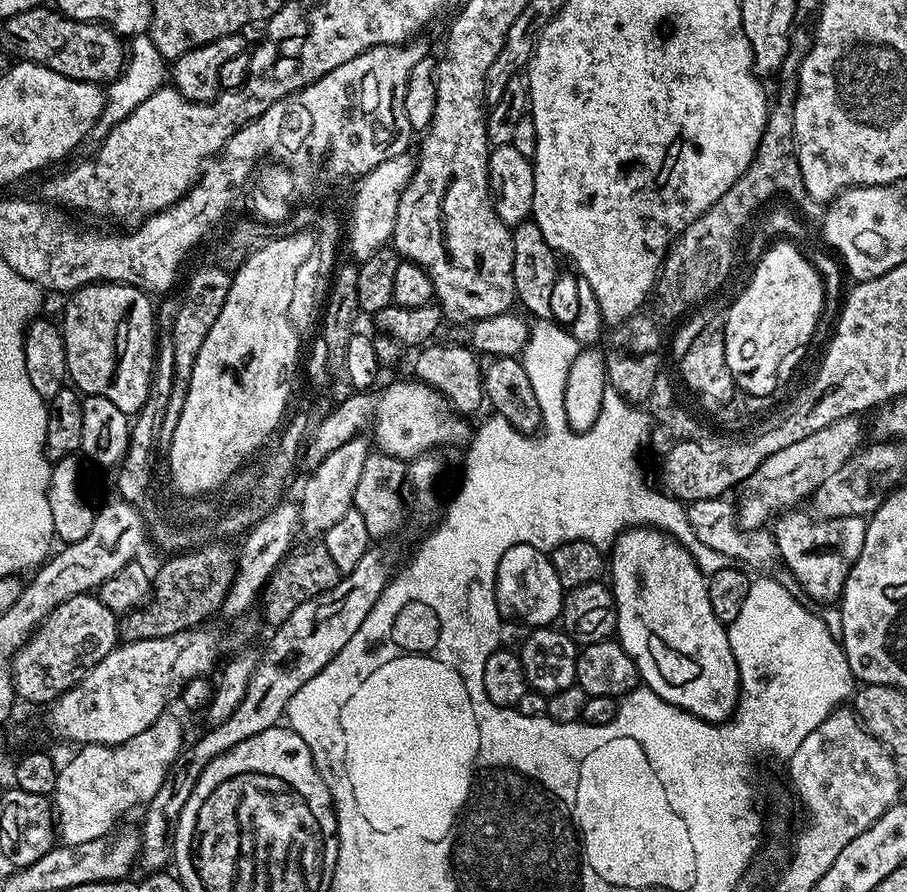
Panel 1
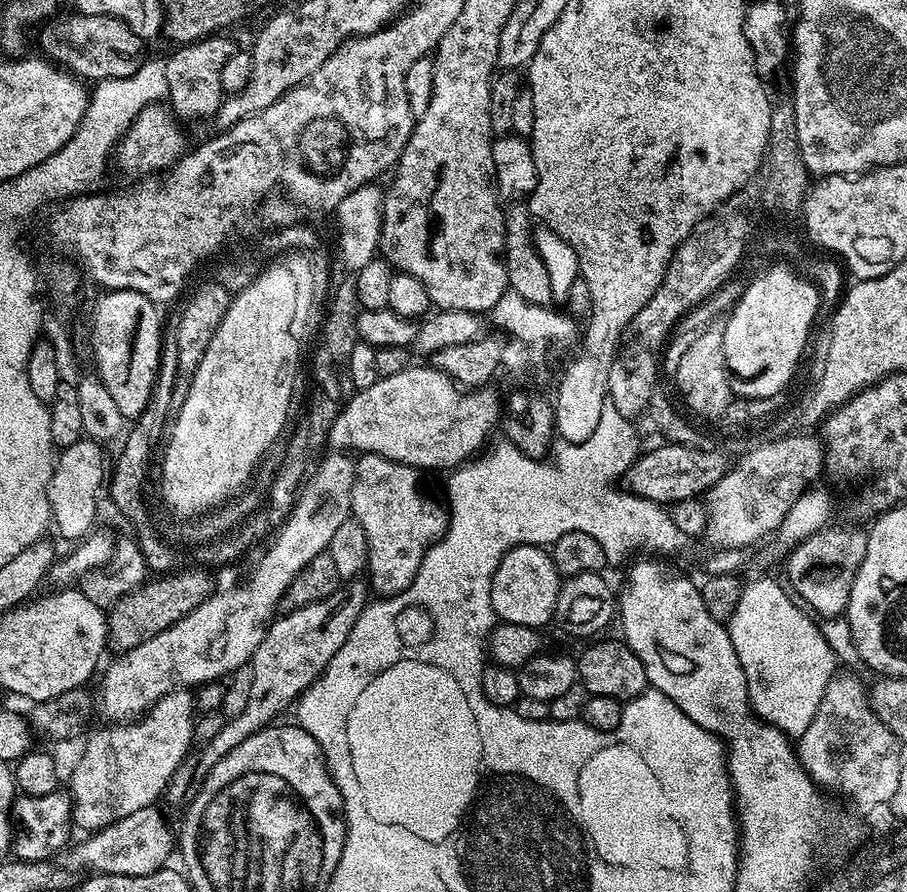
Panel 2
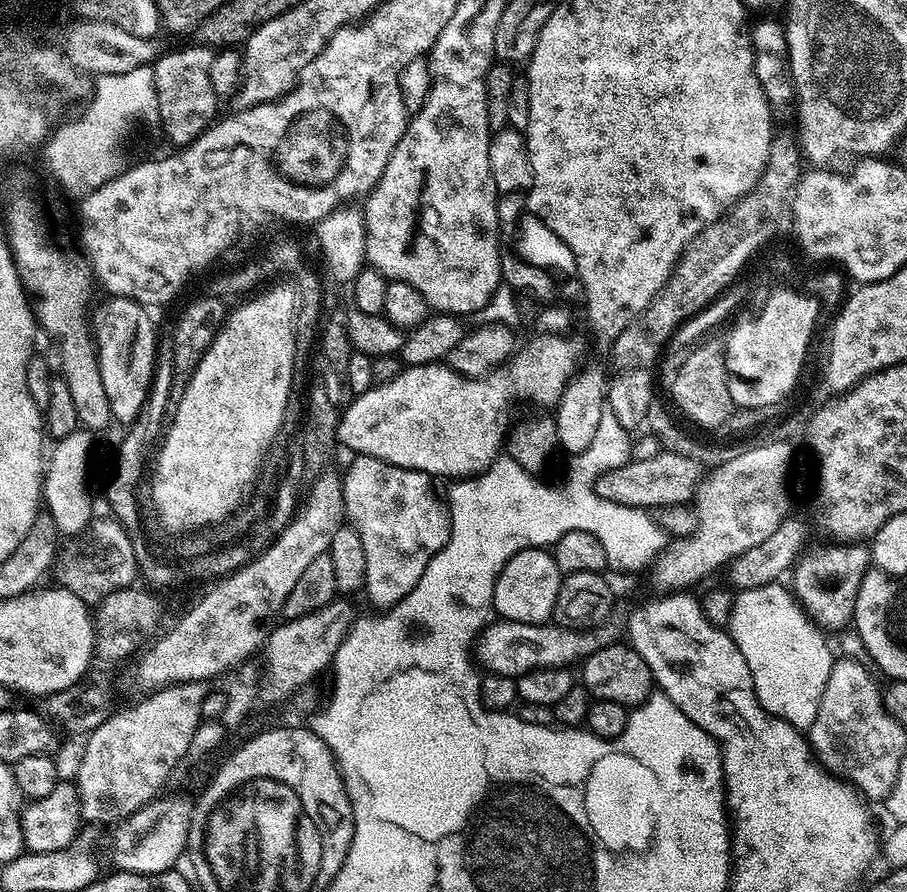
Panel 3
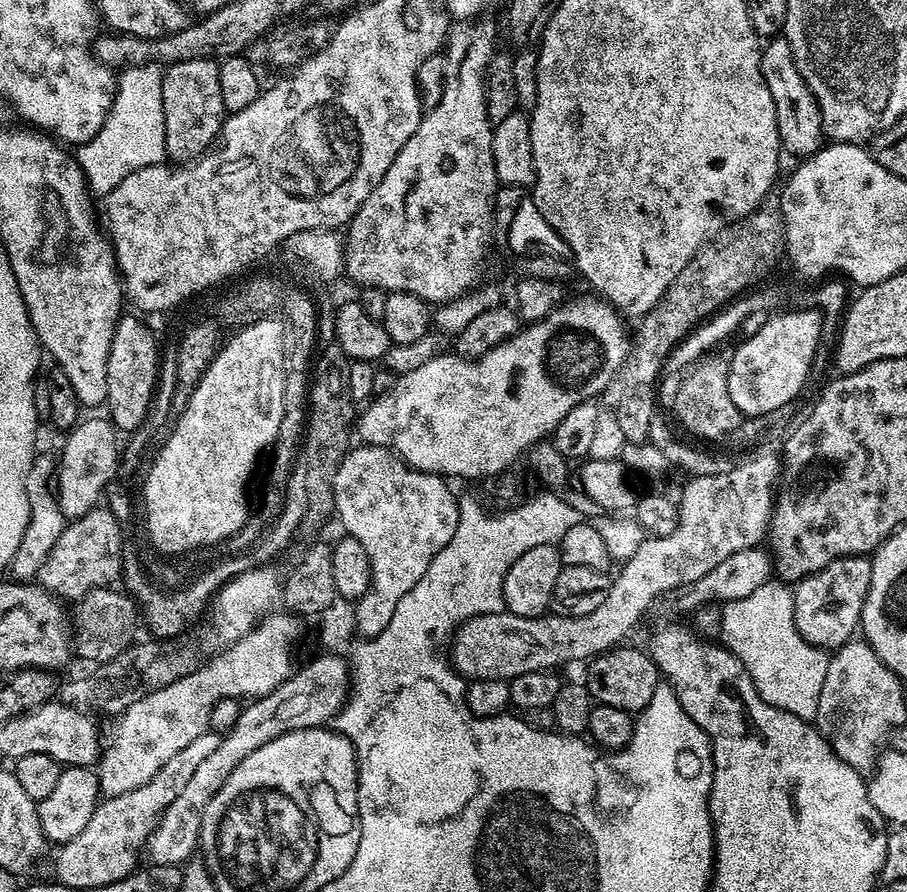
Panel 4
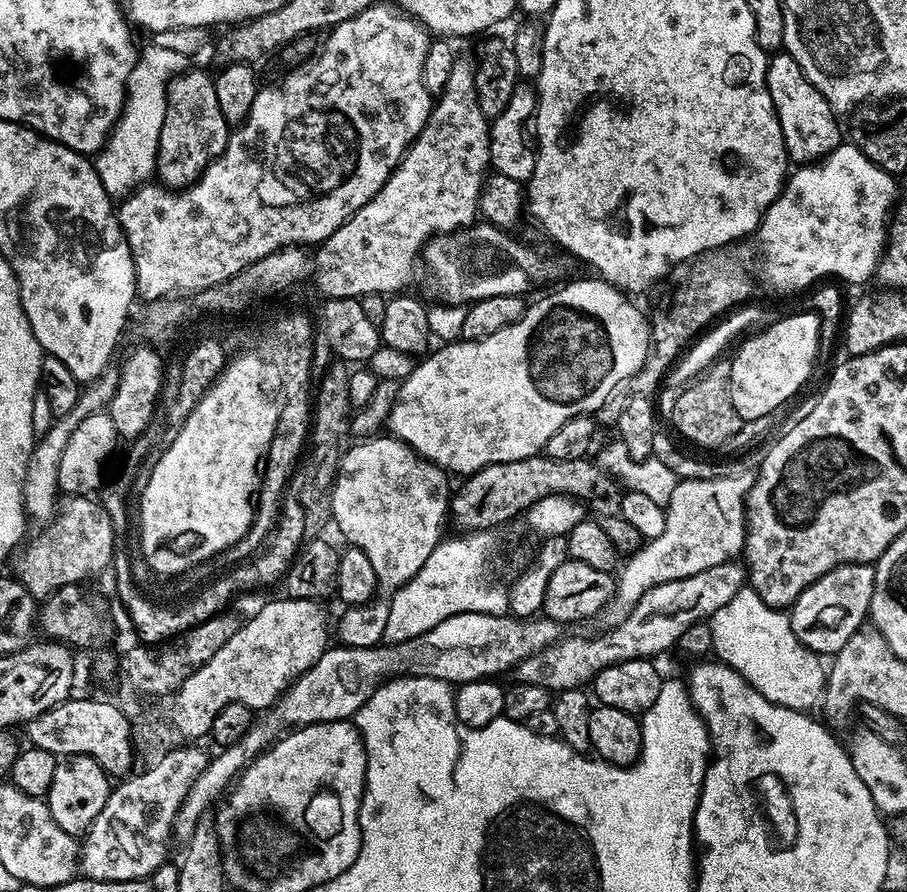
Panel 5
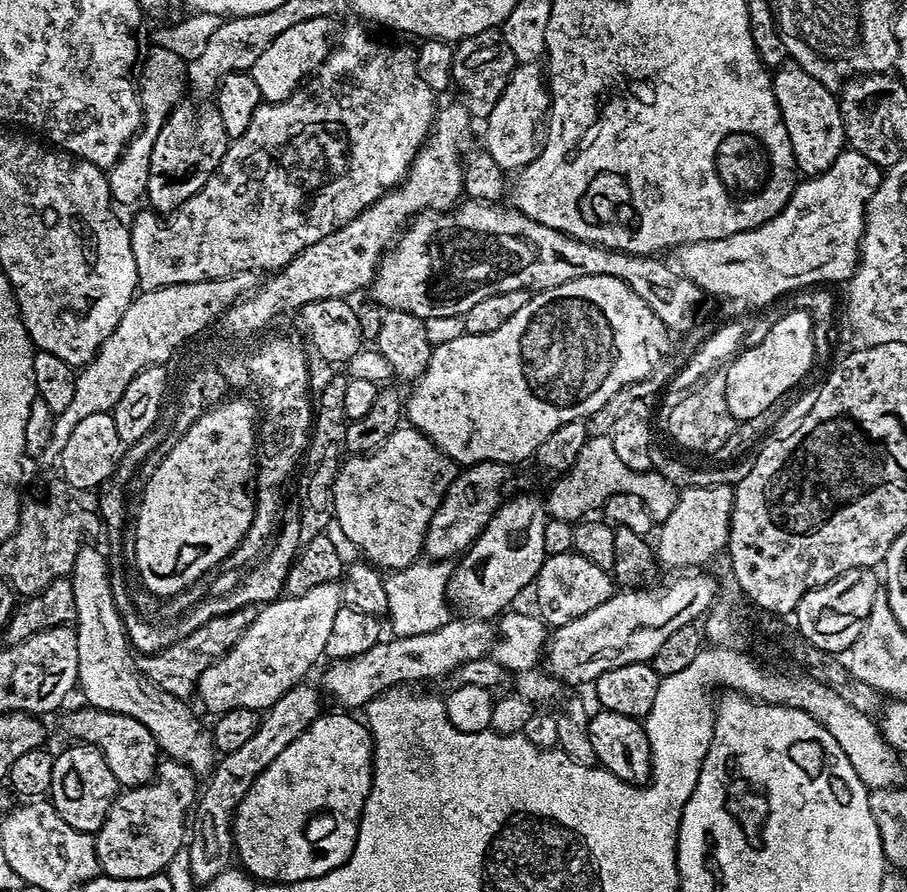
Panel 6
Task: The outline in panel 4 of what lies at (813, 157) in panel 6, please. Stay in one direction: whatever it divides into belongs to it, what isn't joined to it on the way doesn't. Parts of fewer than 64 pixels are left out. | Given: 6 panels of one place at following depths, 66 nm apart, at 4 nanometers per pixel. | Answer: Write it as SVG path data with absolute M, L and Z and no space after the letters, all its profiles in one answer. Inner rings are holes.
M784 35L771 37L761 47L760 65L766 86L770 90L770 98L774 98L774 114L778 122L778 134L785 153L795 158L807 158L820 151L826 143L822 114L812 91L806 86L798 66L794 62L794 54L790 50L790 42Z

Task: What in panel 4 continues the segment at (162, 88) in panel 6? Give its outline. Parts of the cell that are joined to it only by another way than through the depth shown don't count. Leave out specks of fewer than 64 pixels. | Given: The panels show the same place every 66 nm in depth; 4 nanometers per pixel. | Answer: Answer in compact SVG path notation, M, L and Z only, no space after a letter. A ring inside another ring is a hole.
M159 63L139 64L125 68L116 82L116 96L106 122L94 138L79 145L75 157L87 179L89 189L100 198L108 196L123 179L146 166L165 163L166 118L162 114L162 78L164 68Z

